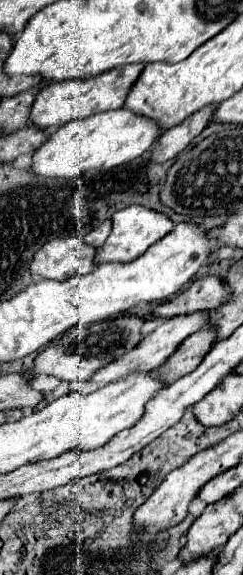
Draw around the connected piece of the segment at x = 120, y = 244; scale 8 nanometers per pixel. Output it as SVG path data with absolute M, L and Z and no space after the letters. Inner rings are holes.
M129 205L125 209L117 211L111 219L113 219L113 231L111 231L109 239L105 241L105 247L101 247L97 251L97 263L133 261L139 255L143 255L155 241L159 241L163 235L167 235L173 229L173 221L165 213L153 211L153 209L141 207L141 205Z

